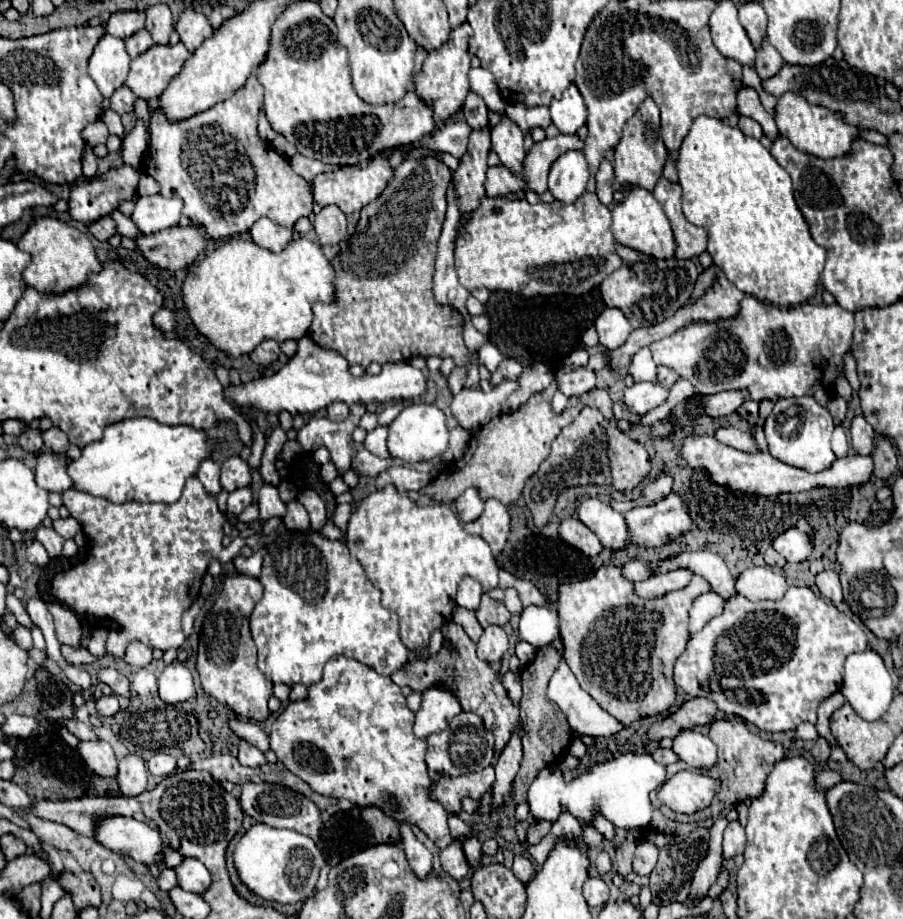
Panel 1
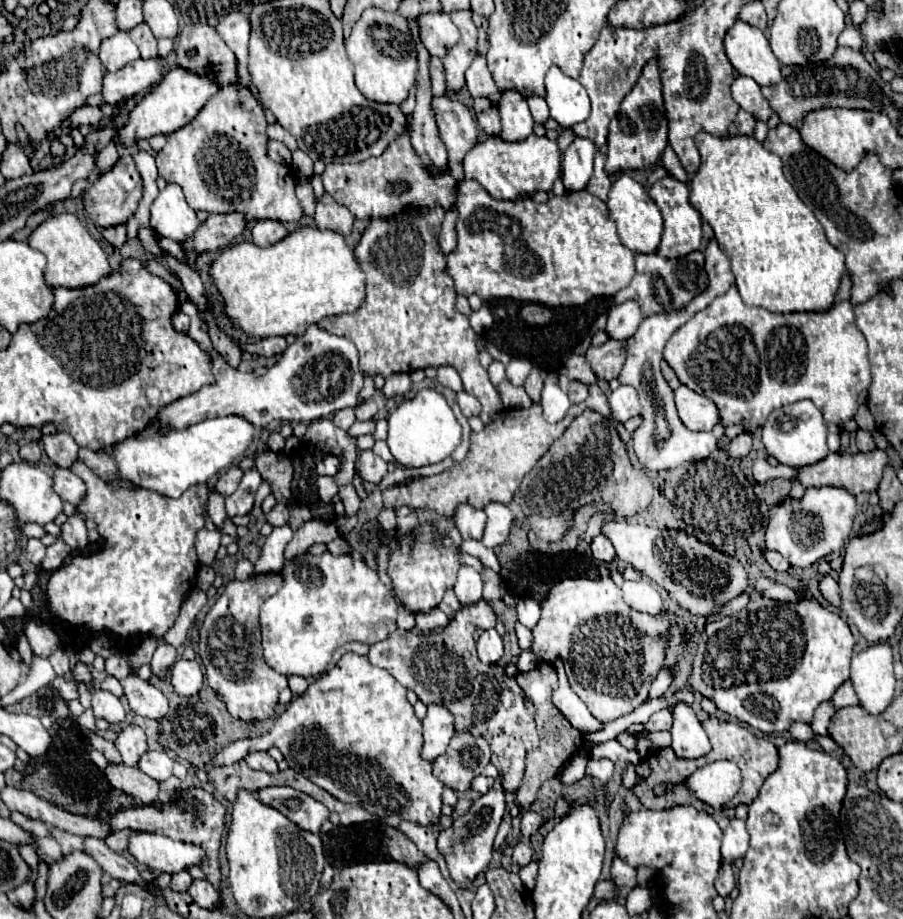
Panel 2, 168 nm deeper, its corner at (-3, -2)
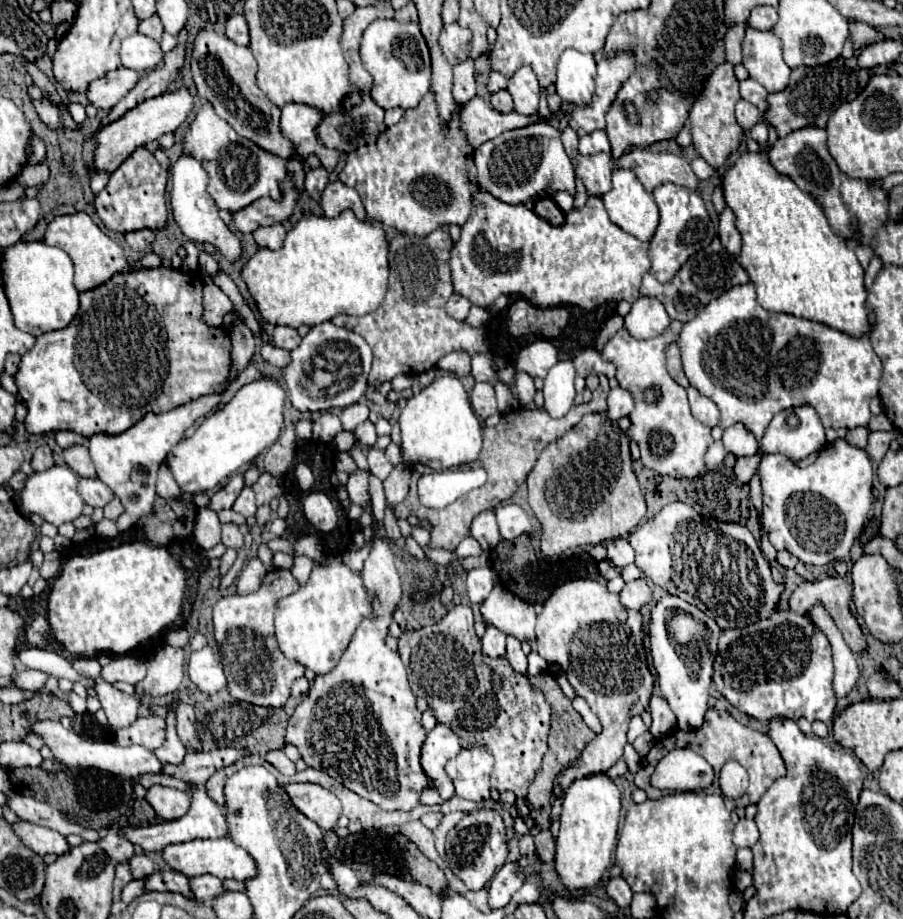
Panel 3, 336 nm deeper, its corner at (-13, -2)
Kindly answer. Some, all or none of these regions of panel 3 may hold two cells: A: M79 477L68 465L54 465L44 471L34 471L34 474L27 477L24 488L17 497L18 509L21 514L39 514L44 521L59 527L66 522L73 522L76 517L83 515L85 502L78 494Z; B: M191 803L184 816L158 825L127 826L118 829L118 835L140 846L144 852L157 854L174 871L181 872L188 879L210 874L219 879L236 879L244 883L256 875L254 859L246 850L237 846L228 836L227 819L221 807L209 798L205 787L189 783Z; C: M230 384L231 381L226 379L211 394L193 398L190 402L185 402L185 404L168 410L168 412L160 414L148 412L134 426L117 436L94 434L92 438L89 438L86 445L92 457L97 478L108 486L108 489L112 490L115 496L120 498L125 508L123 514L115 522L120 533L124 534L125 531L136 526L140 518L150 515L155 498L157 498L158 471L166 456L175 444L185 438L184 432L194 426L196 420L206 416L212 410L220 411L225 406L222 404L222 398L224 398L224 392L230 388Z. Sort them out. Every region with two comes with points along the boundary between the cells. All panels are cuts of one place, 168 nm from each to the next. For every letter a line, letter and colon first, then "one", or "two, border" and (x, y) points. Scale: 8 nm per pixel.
A: one
B: two, border (227, 836), (197, 838), (170, 843), (157, 854)
C: one

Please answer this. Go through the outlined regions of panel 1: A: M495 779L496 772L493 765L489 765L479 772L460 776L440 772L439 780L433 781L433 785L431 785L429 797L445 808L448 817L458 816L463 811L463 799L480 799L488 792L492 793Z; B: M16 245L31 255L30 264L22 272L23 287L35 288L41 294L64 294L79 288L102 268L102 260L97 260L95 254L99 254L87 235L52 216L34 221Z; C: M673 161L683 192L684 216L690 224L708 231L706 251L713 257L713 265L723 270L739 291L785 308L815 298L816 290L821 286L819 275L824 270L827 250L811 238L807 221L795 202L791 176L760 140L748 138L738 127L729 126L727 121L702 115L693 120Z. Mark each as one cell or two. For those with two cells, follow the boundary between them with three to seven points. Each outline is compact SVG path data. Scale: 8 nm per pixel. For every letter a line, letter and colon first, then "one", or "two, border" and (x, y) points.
A: one
B: one
C: one

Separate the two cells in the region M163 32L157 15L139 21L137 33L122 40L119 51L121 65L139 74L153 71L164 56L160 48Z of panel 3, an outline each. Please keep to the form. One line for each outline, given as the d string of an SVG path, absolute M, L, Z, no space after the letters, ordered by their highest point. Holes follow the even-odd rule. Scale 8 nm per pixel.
M157 15L139 21L137 33L148 36L148 38L151 38L152 41L160 43L160 40L162 40L163 32L165 31L162 27L161 20Z
M132 34L124 38L120 45L121 65L139 74L153 71L164 56L160 47L160 43L152 41L144 34Z

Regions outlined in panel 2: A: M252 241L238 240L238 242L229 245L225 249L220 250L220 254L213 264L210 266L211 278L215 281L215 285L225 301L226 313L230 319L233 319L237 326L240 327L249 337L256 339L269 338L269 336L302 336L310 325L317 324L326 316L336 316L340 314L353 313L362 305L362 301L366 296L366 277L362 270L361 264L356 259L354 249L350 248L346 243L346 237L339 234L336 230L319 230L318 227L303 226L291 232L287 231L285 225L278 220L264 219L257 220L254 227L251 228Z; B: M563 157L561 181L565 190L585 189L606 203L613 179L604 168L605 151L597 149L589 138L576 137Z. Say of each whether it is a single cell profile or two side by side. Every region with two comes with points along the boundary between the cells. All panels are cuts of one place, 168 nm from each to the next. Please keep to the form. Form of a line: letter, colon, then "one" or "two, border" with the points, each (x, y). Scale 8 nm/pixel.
A: two, border (289, 233), (267, 246), (257, 245), (250, 241)
B: two, border (597, 149), (594, 152), (592, 171), (585, 184), (585, 188)

